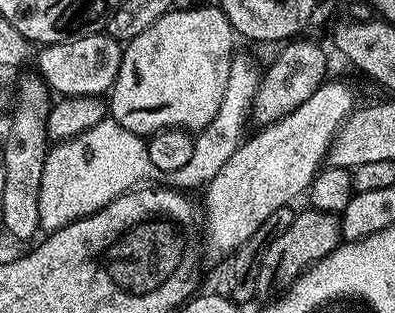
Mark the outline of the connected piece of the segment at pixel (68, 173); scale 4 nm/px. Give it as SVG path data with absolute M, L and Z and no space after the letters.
M113 120L94 122L80 136L67 142L59 142L46 155L44 176L40 180L40 227L43 231L53 232L64 228L70 222L86 218L103 210L112 200L135 189L149 174L155 173L152 160L149 159L147 139L140 134L128 132L120 123Z

